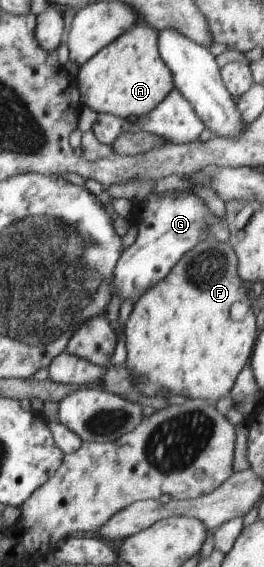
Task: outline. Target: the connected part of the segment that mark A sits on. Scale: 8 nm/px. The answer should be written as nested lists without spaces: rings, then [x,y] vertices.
[[[149,25],[133,27],[97,53],[90,61],[80,65],[76,80],[82,104],[98,114],[107,113],[124,119],[132,115],[140,118],[161,104],[174,86],[172,74],[162,61],[158,51],[157,38],[159,34],[160,32],[152,29]]]

